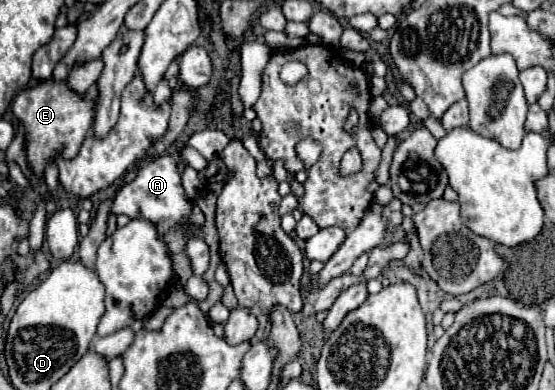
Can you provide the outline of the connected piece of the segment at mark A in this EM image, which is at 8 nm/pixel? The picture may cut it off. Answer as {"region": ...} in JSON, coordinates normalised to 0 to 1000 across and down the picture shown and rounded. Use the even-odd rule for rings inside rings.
{"region":[[[317,385],[317,390],[299,390],[295,400],[252,431],[245,456],[238,467],[227,467],[213,487],[202,518],[202,549],[227,549],[231,559],[263,559],[285,579],[288,600],[299,600],[310,579],[317,579],[332,554],[342,549],[342,518],[332,497],[321,446],[321,421],[328,410],[332,410],[328,385]]]}

